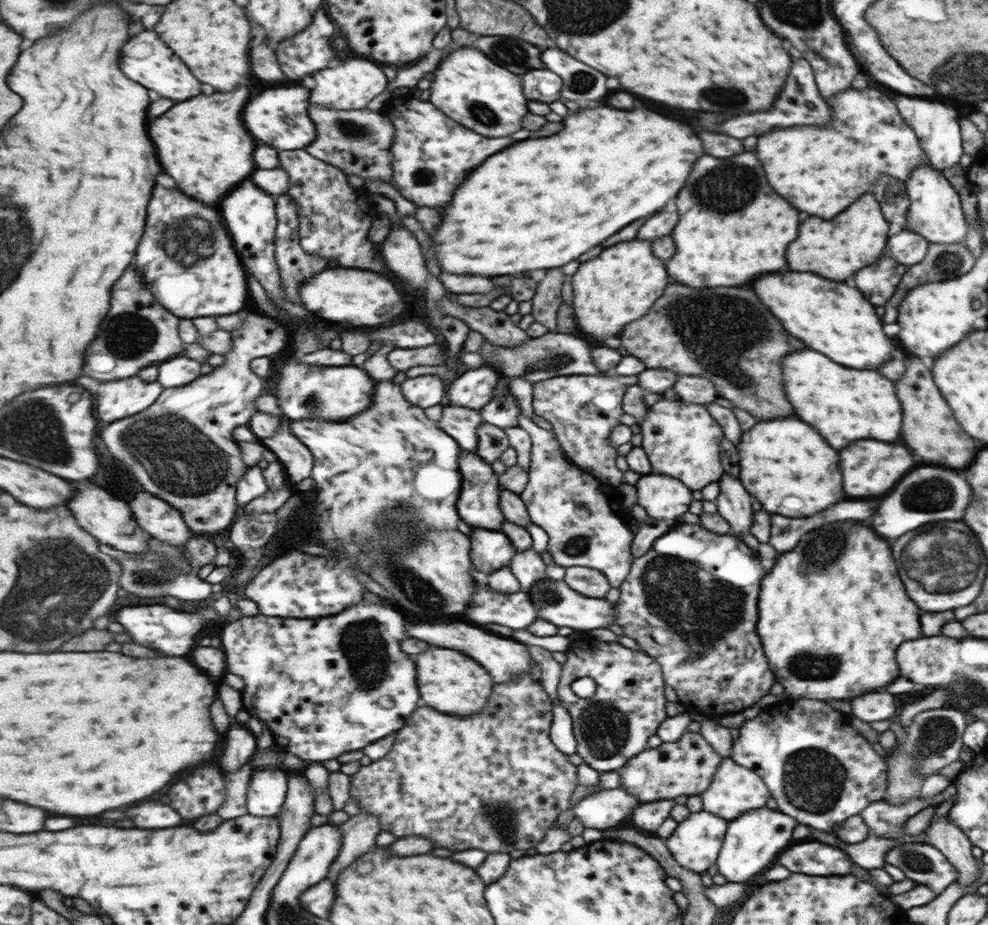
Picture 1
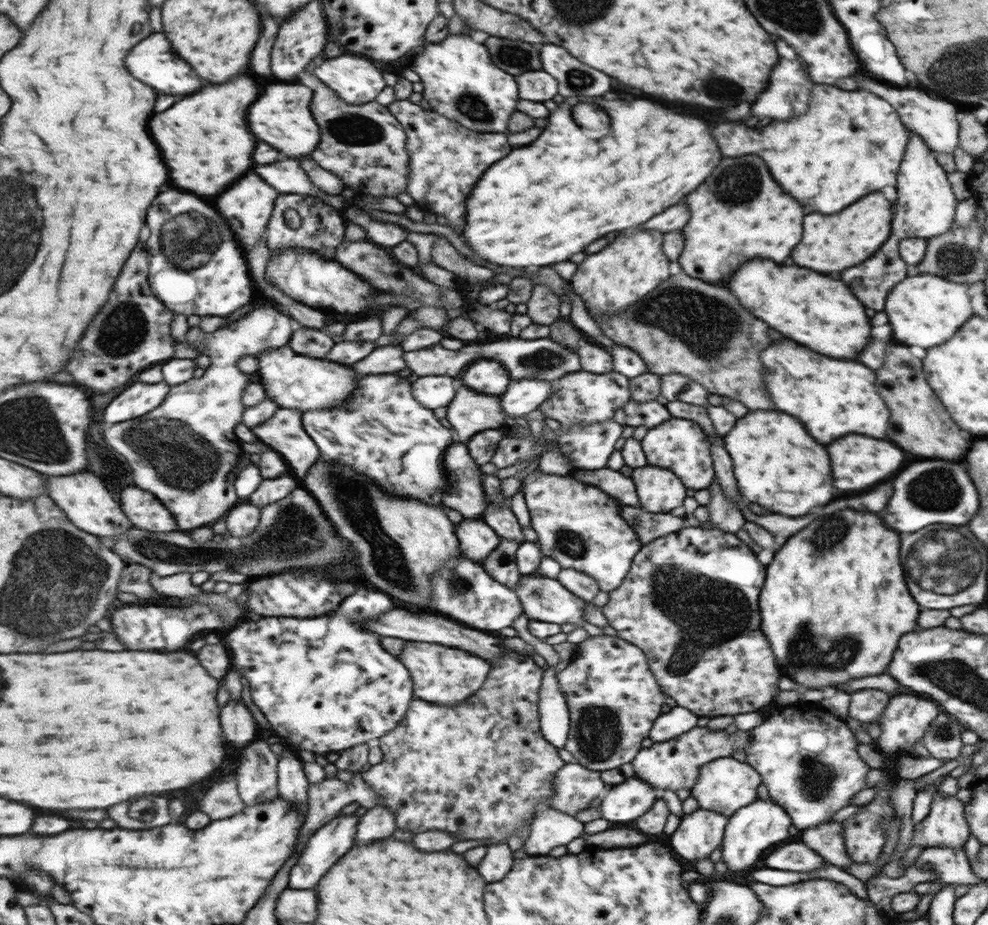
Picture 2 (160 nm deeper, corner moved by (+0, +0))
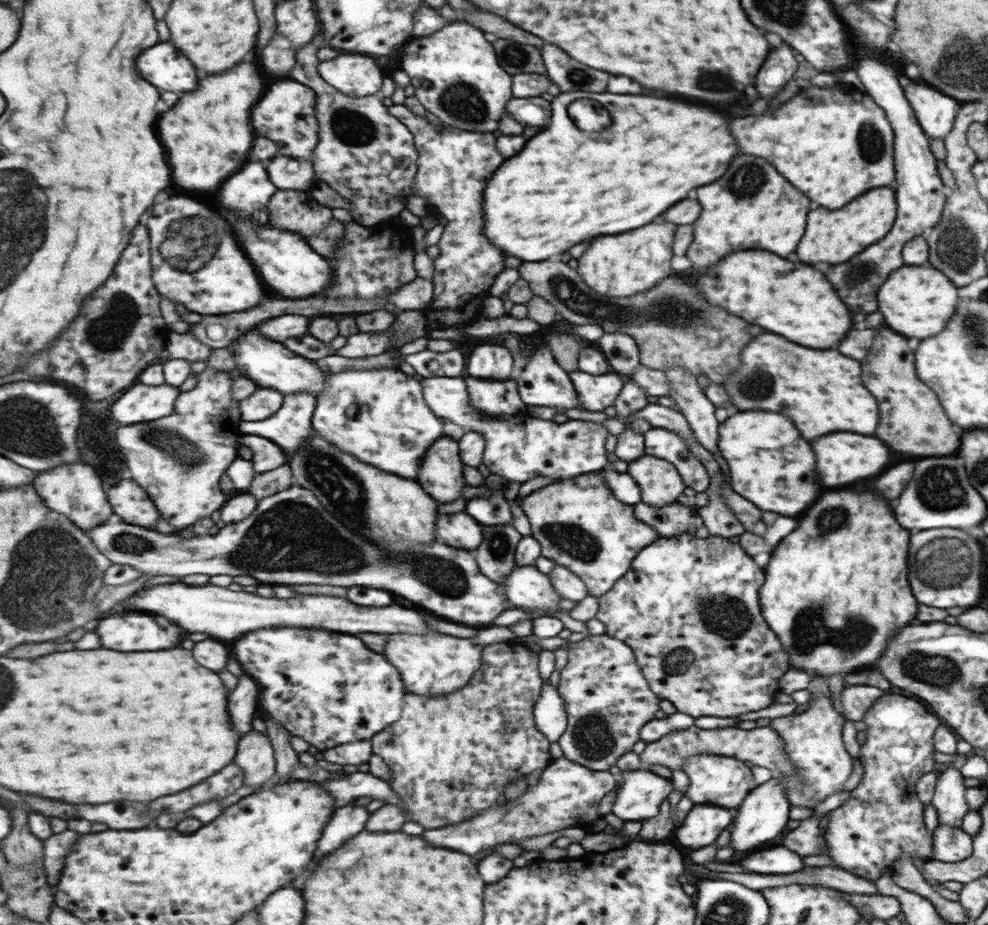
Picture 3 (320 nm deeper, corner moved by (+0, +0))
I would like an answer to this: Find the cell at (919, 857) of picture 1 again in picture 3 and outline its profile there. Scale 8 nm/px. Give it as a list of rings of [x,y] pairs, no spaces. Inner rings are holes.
[[[937,826],[932,831],[934,854],[931,860],[955,864],[968,858],[972,851],[972,837],[960,828]]]

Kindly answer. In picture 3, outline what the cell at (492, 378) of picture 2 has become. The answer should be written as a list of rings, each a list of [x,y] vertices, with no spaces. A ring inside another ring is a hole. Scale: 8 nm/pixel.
[[[479,346],[475,348],[468,358],[466,365],[466,374],[473,377],[483,377],[485,380],[497,380],[505,382],[516,377],[516,371],[513,369],[515,358],[505,346]]]

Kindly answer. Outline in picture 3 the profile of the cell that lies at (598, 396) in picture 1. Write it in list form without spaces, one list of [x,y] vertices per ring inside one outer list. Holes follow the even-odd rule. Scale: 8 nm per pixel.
[[[575,370],[569,374],[582,402],[579,409],[589,412],[601,412],[603,408],[613,406],[619,390],[624,388],[625,380],[619,378],[617,372],[592,376],[588,372]]]

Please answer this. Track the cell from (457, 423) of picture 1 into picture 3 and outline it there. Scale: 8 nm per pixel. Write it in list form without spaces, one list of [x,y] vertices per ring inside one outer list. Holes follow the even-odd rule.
[[[468,375],[466,384],[472,405],[481,413],[511,418],[527,406],[521,398],[516,377],[505,382]]]

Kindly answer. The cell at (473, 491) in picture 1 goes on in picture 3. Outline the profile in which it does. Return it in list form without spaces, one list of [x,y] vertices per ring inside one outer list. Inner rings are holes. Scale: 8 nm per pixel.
[[[443,435],[427,450],[418,482],[437,502],[453,502],[469,485],[464,477],[465,465],[458,440]]]

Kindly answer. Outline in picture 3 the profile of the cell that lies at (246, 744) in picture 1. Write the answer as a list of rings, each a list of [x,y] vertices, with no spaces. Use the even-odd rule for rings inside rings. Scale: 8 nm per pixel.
[[[250,675],[241,676],[237,688],[229,698],[229,710],[233,710],[233,724],[241,730],[241,736],[251,732],[253,714],[259,712],[260,686]]]

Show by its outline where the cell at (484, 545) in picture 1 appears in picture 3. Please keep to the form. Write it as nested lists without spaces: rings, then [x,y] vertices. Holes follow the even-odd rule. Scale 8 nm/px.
[[[465,510],[440,514],[437,530],[441,541],[449,546],[474,551],[483,542],[483,524]]]

